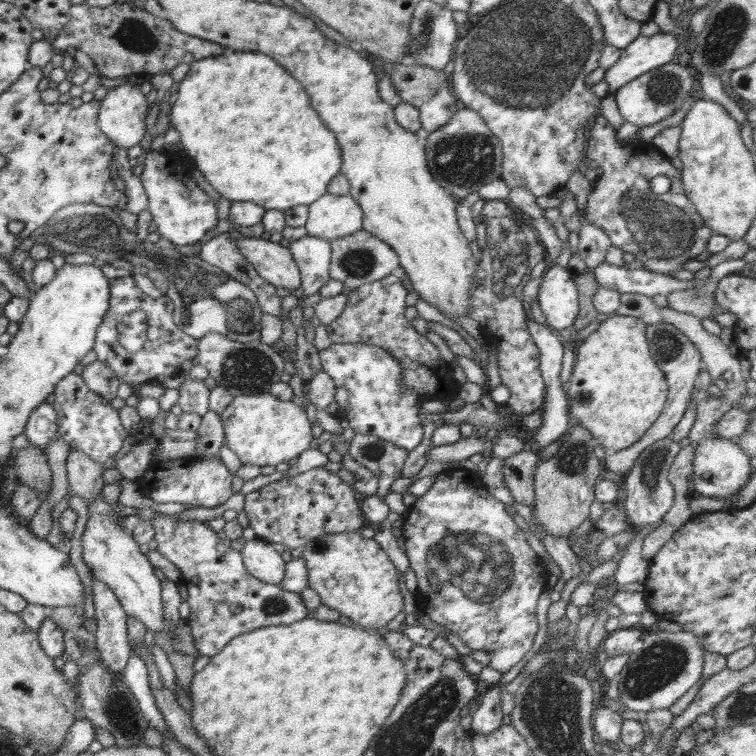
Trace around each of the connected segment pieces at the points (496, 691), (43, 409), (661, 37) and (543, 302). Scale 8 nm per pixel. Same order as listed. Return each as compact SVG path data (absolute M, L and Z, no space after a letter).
M496 684L487 692L479 695L478 709L472 716L471 732L474 734L491 734L504 724L504 712L502 712L502 704L500 703L500 693L502 687Z
M44 401L32 411L28 417L24 434L32 445L38 445L40 449L46 450L46 443L54 435L58 435L57 416L53 404Z
M659 32L653 36L640 35L622 49L618 62L606 69L604 80L608 83L608 94L615 95L624 84L638 78L649 70L676 60L676 50L681 39L673 33Z
M559 265L546 269L539 286L538 306L546 316L549 328L556 333L570 328L579 313L579 296L574 273Z

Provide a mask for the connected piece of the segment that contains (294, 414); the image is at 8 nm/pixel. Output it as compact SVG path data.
M270 392L234 397L219 415L224 427L223 442L238 455L241 464L276 466L299 457L312 444L312 427L306 411L292 400L279 400Z

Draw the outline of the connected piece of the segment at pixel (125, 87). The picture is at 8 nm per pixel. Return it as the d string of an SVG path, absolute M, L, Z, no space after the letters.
M139 82L121 83L101 100L98 127L116 147L130 149L144 137L148 106Z

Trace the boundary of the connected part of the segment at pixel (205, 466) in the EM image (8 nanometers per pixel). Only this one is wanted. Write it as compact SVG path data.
M219 453L208 457L182 457L175 459L158 459L153 457L152 464L138 478L139 490L143 495L152 498L156 506L164 502L178 502L188 508L216 508L232 496L234 475L224 465Z

